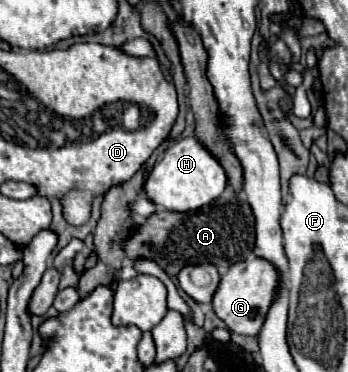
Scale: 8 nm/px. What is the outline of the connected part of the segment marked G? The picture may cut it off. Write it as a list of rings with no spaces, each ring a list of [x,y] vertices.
[[[250,254],[243,262],[235,263],[235,266],[229,268],[227,274],[221,276],[219,290],[215,292],[215,298],[213,298],[213,310],[227,324],[231,332],[237,332],[243,336],[257,336],[265,324],[271,304],[277,298],[279,280],[281,280],[281,274],[275,264]]]

